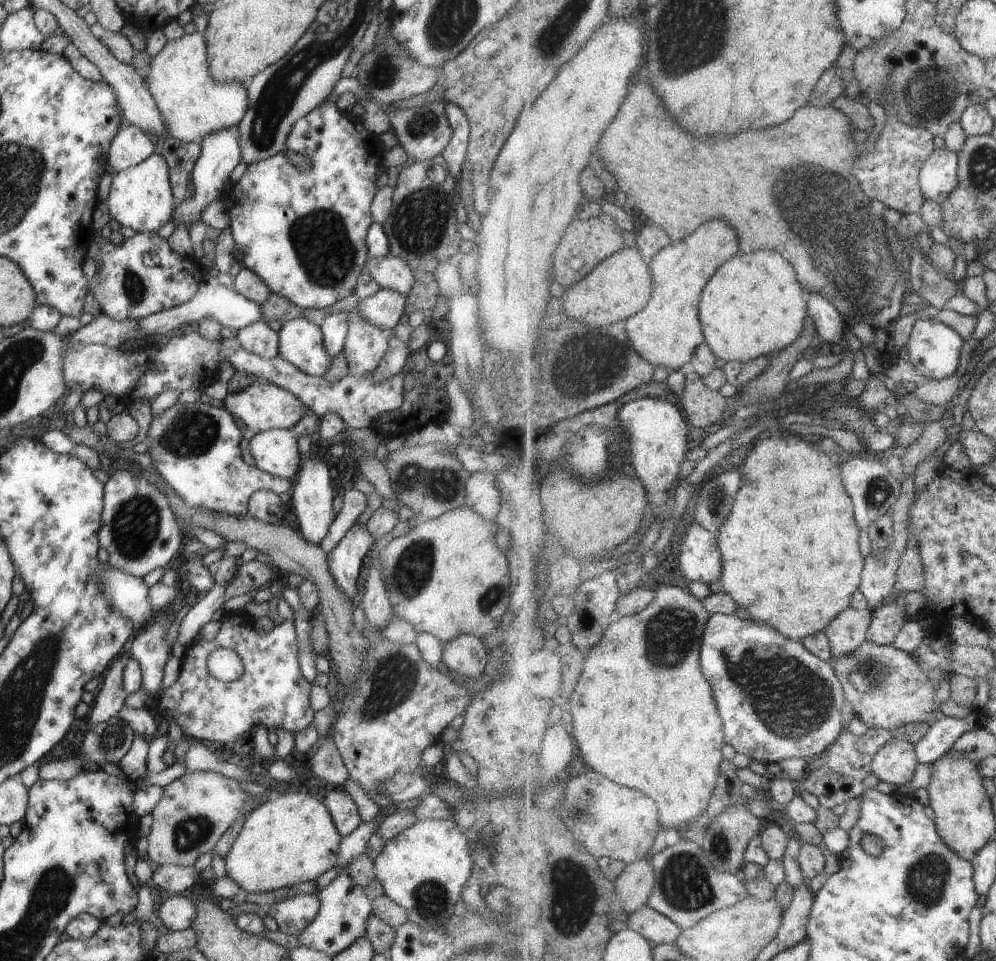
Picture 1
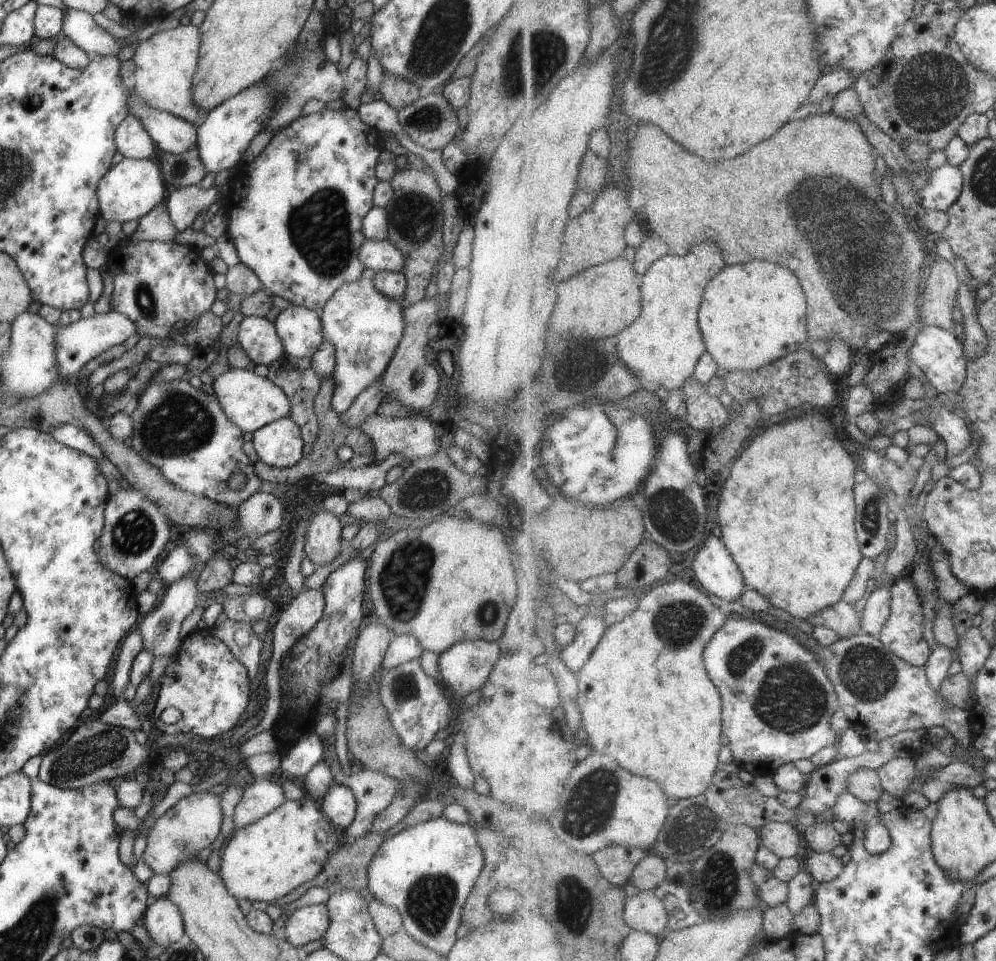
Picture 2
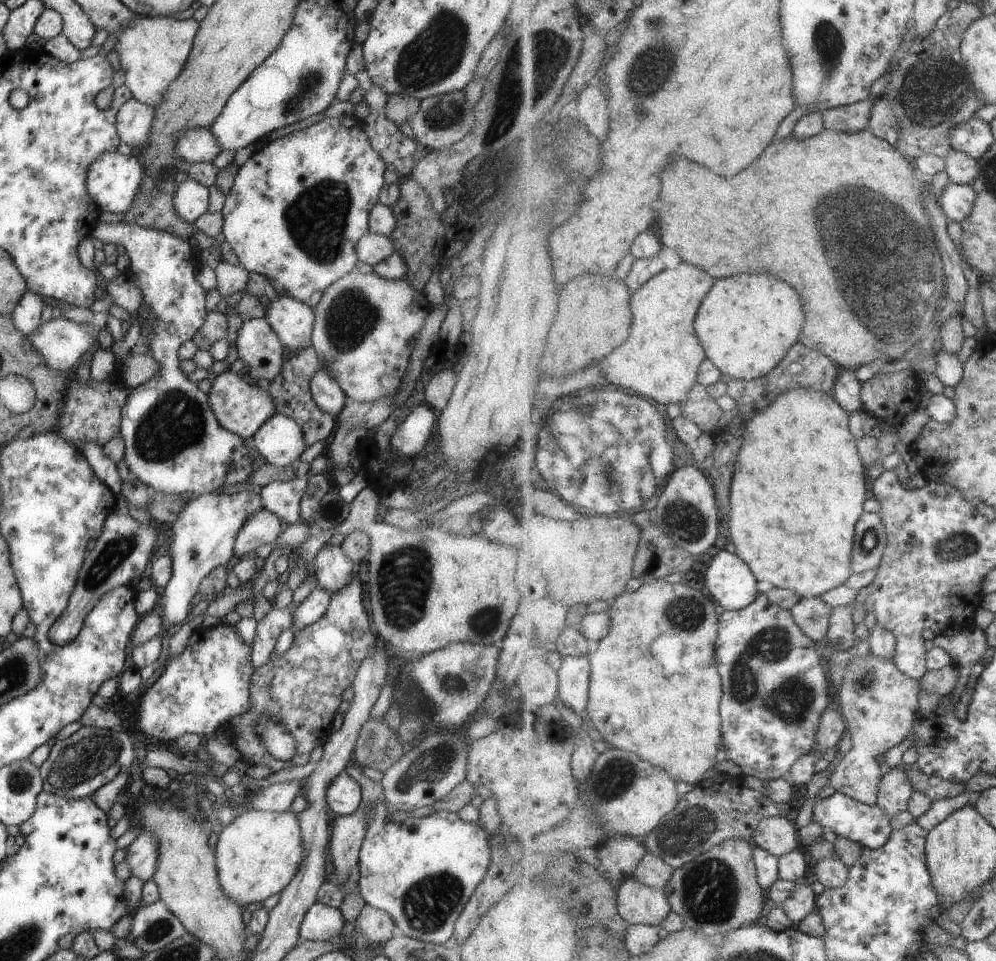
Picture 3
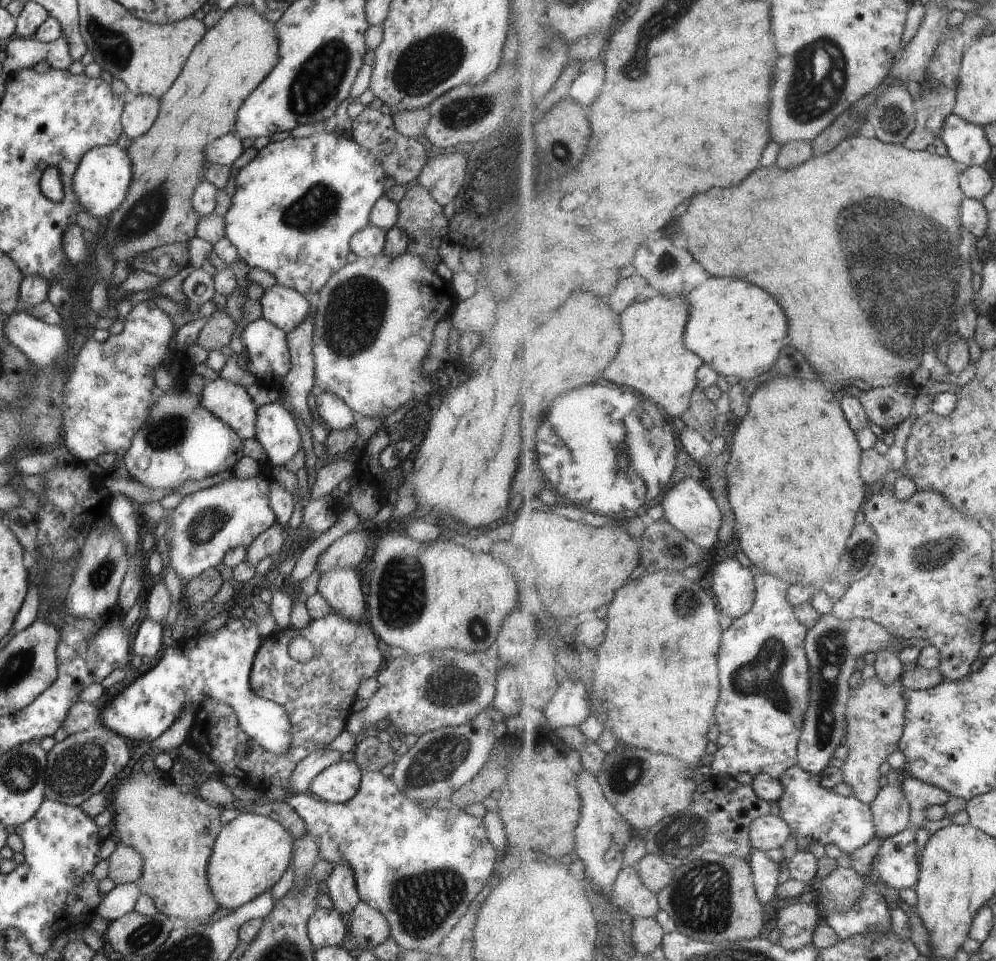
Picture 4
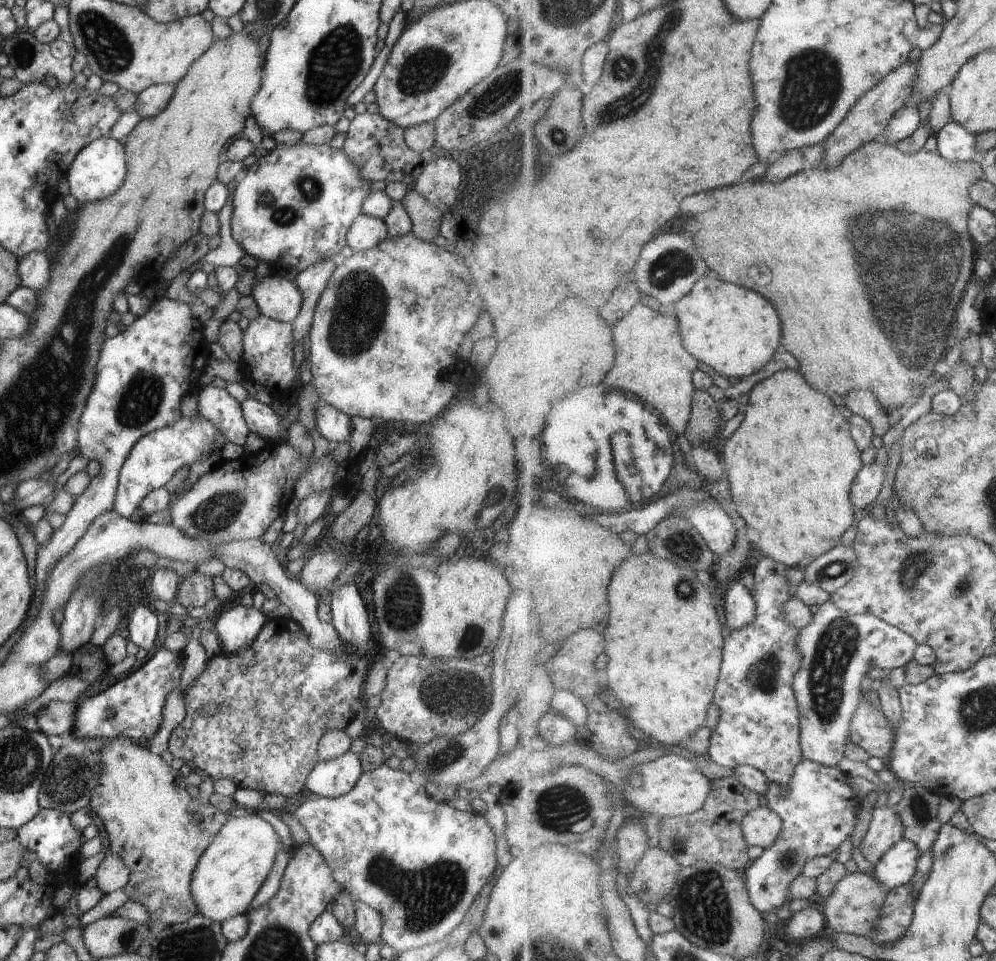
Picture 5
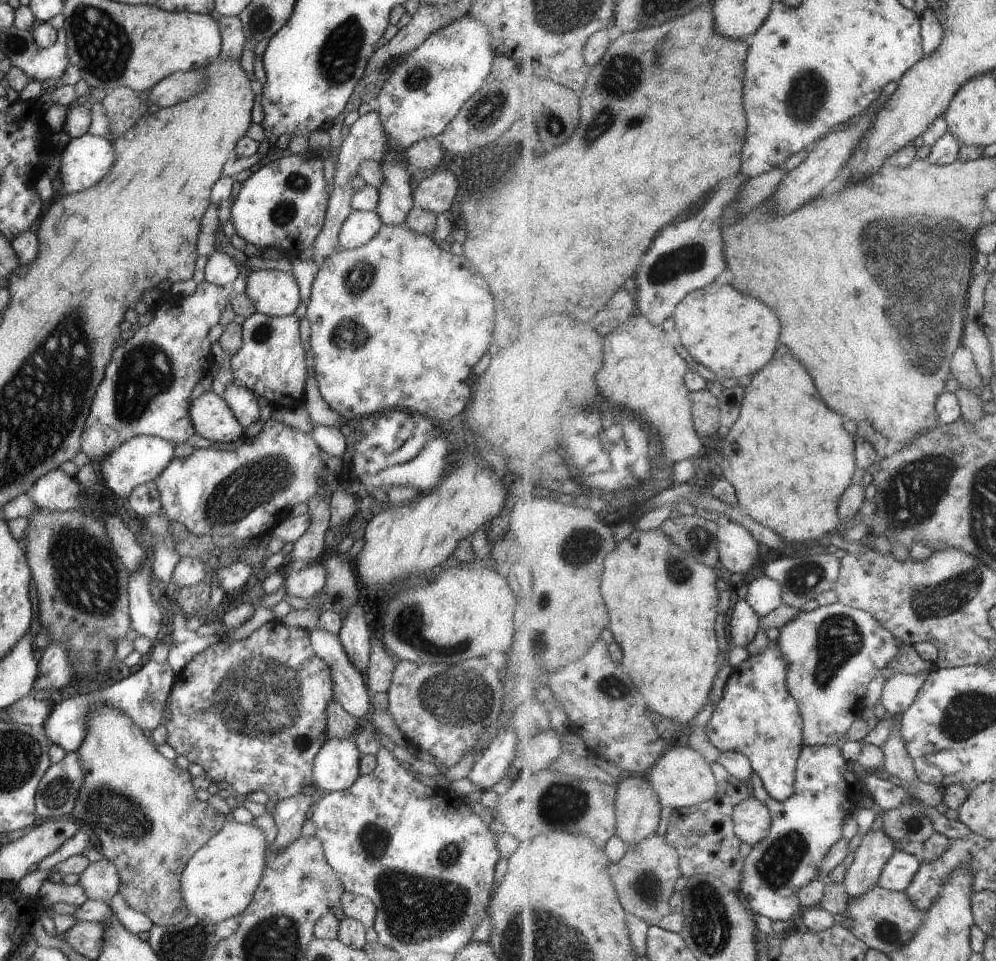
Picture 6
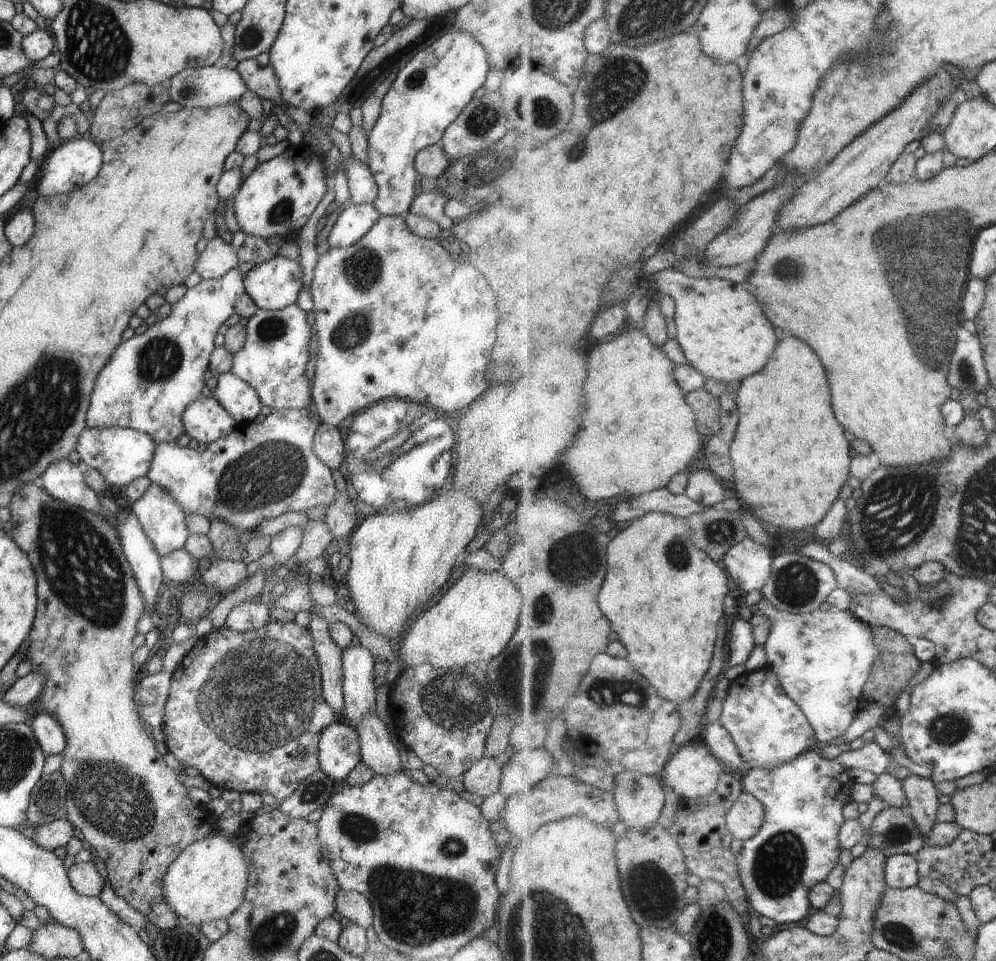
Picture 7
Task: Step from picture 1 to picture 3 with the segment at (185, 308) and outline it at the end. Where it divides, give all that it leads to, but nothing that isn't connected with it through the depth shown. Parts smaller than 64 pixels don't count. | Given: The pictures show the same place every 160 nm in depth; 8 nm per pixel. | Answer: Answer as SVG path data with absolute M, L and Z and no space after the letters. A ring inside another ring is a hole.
M61 316L42 322L31 331L28 339L51 370L65 373L89 350L91 344L97 345L99 330L99 326L93 323L79 324Z

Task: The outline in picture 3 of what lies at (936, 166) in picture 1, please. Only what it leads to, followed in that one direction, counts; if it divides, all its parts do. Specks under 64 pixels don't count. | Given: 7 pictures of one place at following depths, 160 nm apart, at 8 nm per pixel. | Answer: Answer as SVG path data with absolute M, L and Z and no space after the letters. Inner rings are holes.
M948 181L942 194L941 204L952 221L962 224L972 215L977 193L971 185L958 185Z

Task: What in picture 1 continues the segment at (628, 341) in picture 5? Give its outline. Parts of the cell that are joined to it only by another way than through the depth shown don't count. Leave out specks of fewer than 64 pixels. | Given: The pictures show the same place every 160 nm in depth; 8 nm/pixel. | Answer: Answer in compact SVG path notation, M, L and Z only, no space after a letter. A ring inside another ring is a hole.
M715 220L713 224L705 224L705 228L699 228L693 236L688 236L679 244L675 243L664 248L652 258L650 262L652 274L652 295L645 310L629 317L626 320L626 331L630 340L630 346L635 349L646 361L654 367L660 366L668 371L688 369L696 350L706 342L704 328L700 319L700 302L705 287L712 276L733 256L739 252L739 242L735 232L725 224Z

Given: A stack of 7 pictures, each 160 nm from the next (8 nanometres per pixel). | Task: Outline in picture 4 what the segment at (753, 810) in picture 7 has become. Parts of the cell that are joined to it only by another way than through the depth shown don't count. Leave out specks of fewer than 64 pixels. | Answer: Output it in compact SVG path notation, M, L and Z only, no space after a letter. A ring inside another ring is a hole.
M766 814L752 822L750 840L755 849L767 852L773 848L783 848L791 833L791 827L779 814Z

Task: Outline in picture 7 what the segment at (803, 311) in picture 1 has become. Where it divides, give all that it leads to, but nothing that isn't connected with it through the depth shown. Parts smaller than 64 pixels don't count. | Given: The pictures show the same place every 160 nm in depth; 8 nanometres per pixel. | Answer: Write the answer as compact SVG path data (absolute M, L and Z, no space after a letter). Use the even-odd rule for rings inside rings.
M673 270L658 272L652 278L656 281L658 291L667 294L675 302L675 339L685 352L689 365L699 370L706 379L713 378L725 384L743 381L761 372L772 360L778 344L774 325L765 316L759 300L745 286L719 278L689 278Z

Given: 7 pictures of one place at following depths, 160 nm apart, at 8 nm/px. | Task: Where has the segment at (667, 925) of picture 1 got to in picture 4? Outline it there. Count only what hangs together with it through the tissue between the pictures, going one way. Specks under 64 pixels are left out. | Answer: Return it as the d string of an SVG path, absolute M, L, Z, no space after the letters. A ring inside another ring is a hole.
M625 865L614 884L615 905L628 912L635 920L639 917L654 917L662 910L658 893L649 890L639 876L637 866Z

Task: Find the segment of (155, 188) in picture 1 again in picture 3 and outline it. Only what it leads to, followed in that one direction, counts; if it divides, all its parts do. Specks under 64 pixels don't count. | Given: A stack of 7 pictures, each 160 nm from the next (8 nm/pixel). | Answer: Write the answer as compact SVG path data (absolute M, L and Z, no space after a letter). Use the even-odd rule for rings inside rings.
M117 151L106 152L98 156L88 166L85 188L89 193L89 198L100 212L111 212L111 214L119 212L121 214L132 203L143 171L136 153L122 155Z

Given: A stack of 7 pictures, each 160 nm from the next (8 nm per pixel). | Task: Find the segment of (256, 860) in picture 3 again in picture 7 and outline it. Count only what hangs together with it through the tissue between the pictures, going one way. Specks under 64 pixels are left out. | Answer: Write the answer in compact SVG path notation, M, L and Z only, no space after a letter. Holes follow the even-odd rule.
M216 830L189 846L185 846L179 856L169 864L163 876L163 898L178 919L185 919L194 926L202 923L227 919L241 904L247 888L247 860L231 836Z

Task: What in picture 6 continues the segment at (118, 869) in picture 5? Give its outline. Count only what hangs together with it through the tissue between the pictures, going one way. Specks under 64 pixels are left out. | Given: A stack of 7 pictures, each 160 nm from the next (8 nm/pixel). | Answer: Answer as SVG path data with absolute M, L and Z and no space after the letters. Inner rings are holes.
M103 858L89 863L78 874L76 884L81 886L87 899L97 899L107 903L117 893L118 872L108 860Z

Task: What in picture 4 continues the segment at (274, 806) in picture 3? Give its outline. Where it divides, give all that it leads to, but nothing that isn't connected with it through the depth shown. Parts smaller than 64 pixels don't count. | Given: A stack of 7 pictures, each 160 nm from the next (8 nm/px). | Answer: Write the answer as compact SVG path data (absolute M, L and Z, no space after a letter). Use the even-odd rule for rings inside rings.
M327 747L313 750L312 753L302 758L292 770L292 774L288 778L287 793L307 792L309 781L313 776L321 772L321 769L324 769L327 765L337 762L342 757L342 753Z

